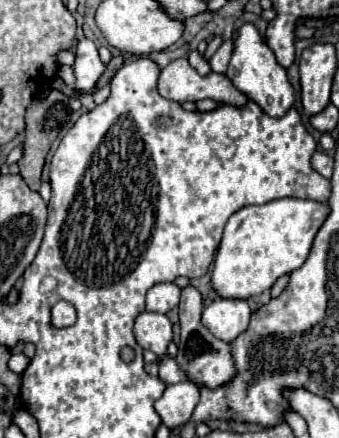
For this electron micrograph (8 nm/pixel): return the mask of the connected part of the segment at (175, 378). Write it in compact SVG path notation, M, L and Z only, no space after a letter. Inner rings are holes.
M163 356L161 364L159 364L159 378L165 384L177 384L177 382L185 382L185 374L177 368L177 362L169 356Z

